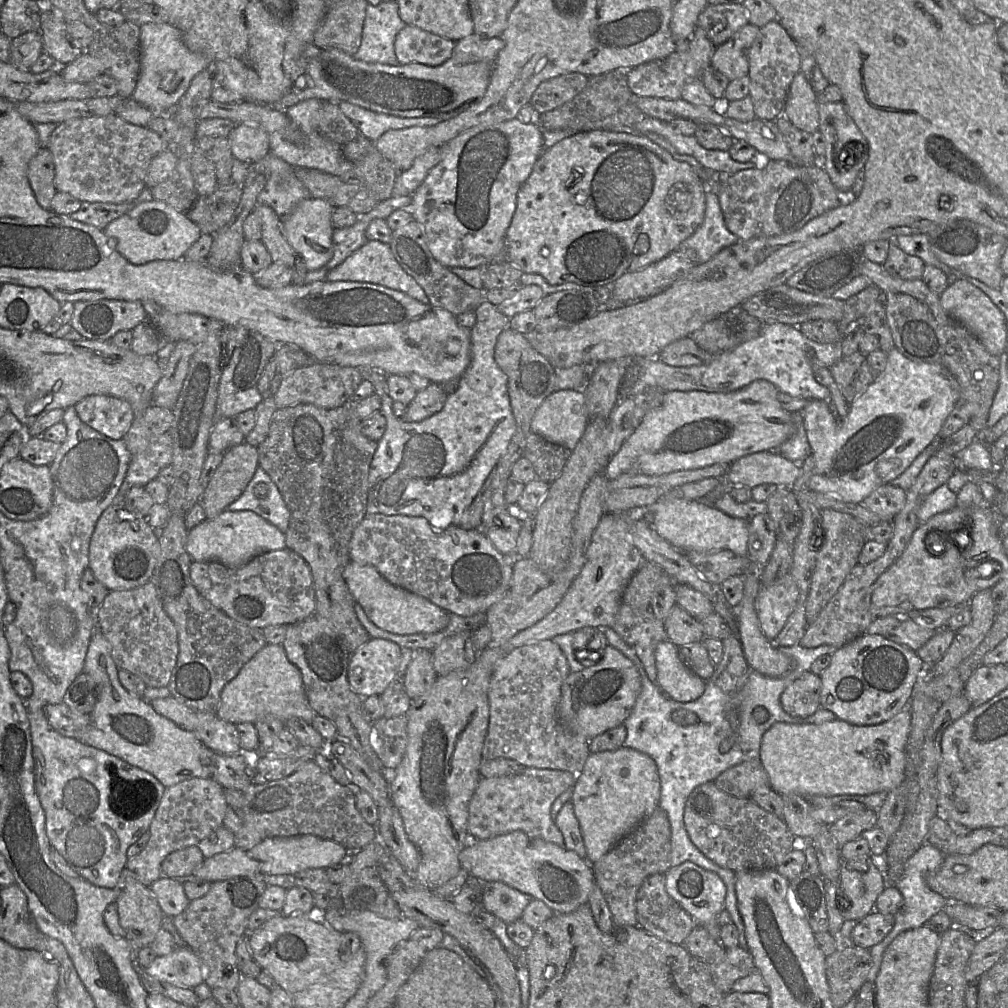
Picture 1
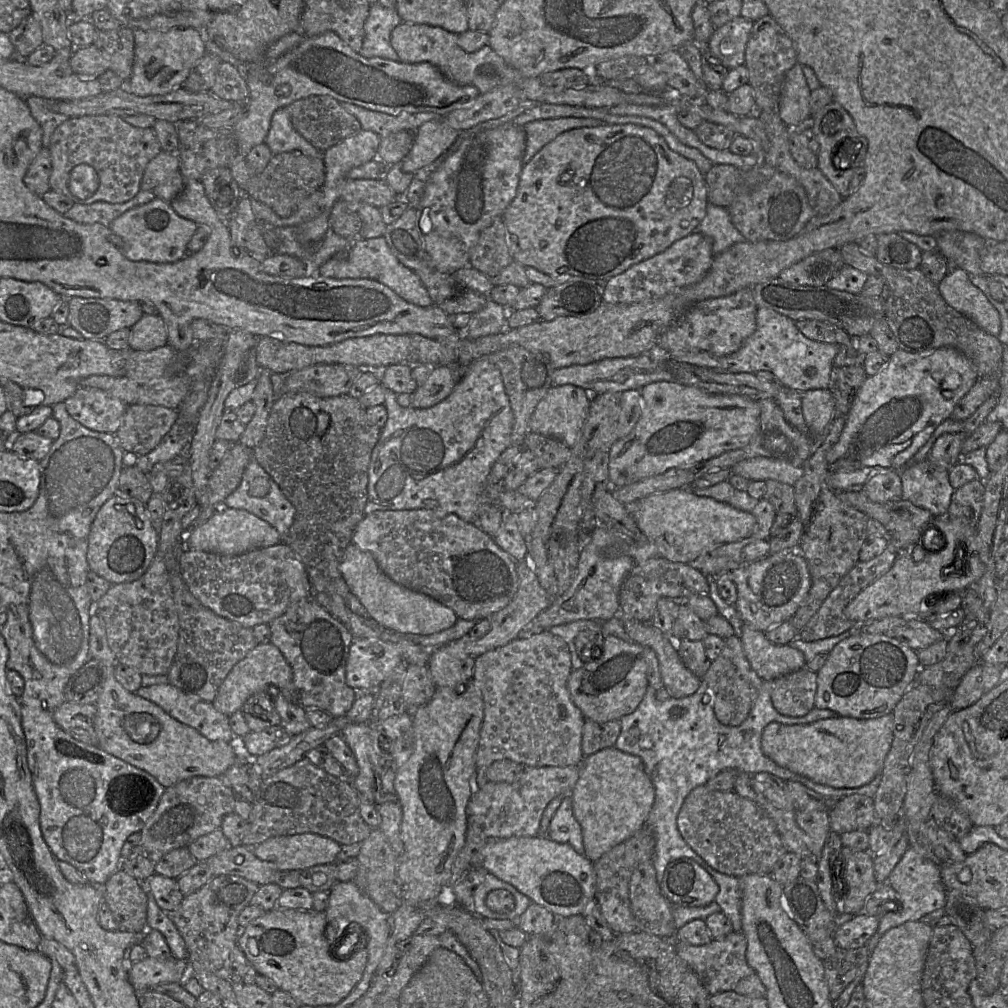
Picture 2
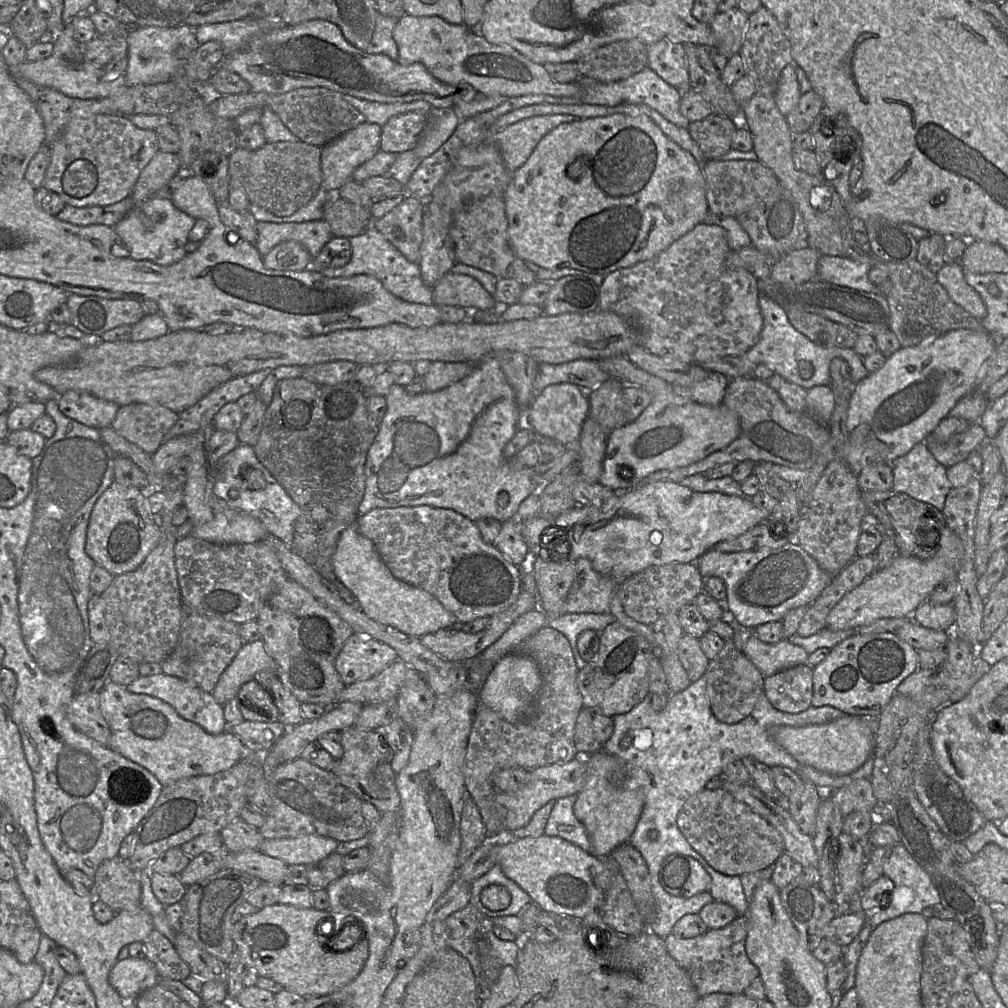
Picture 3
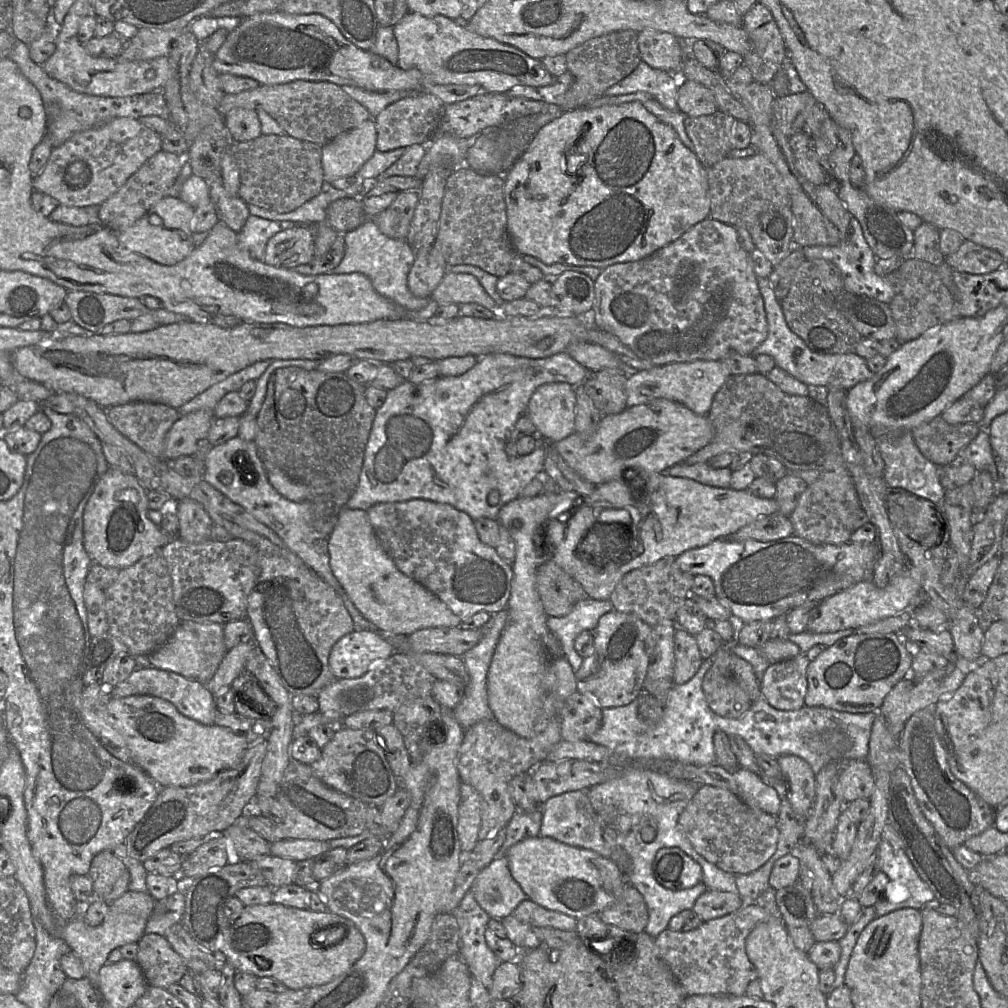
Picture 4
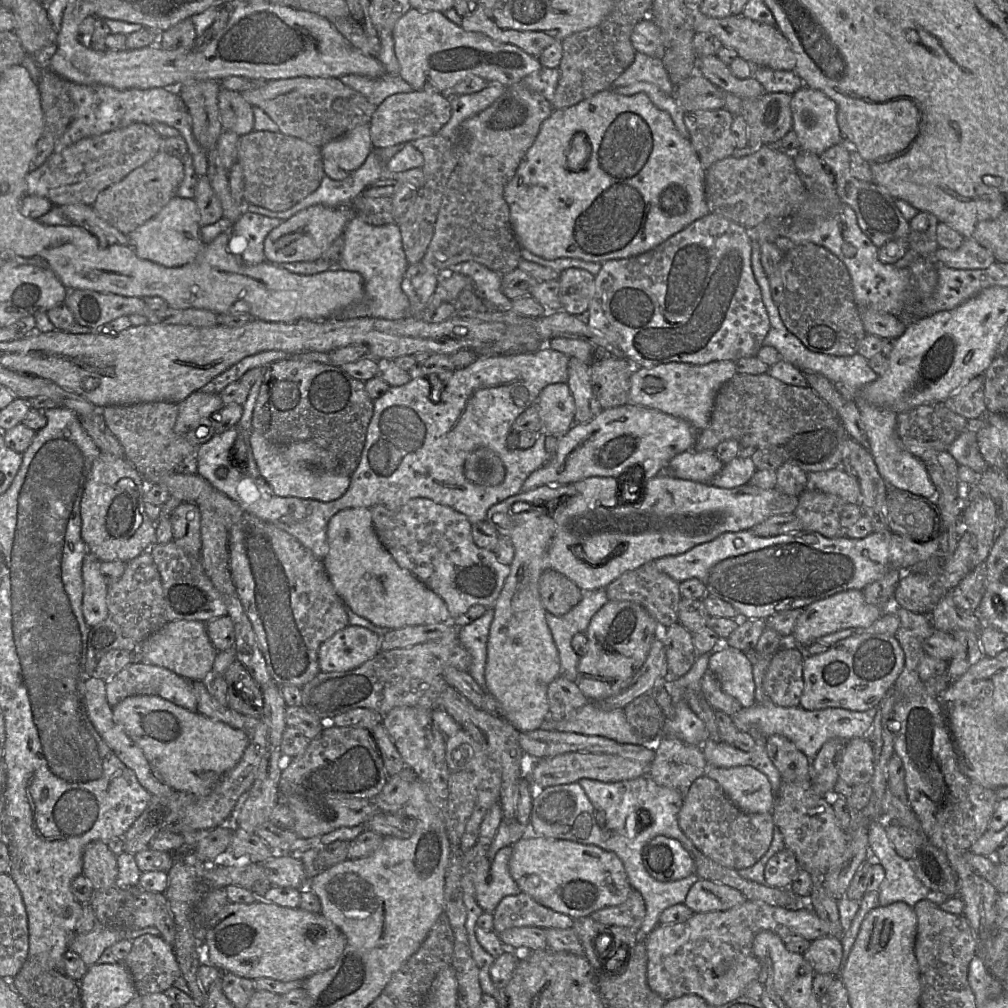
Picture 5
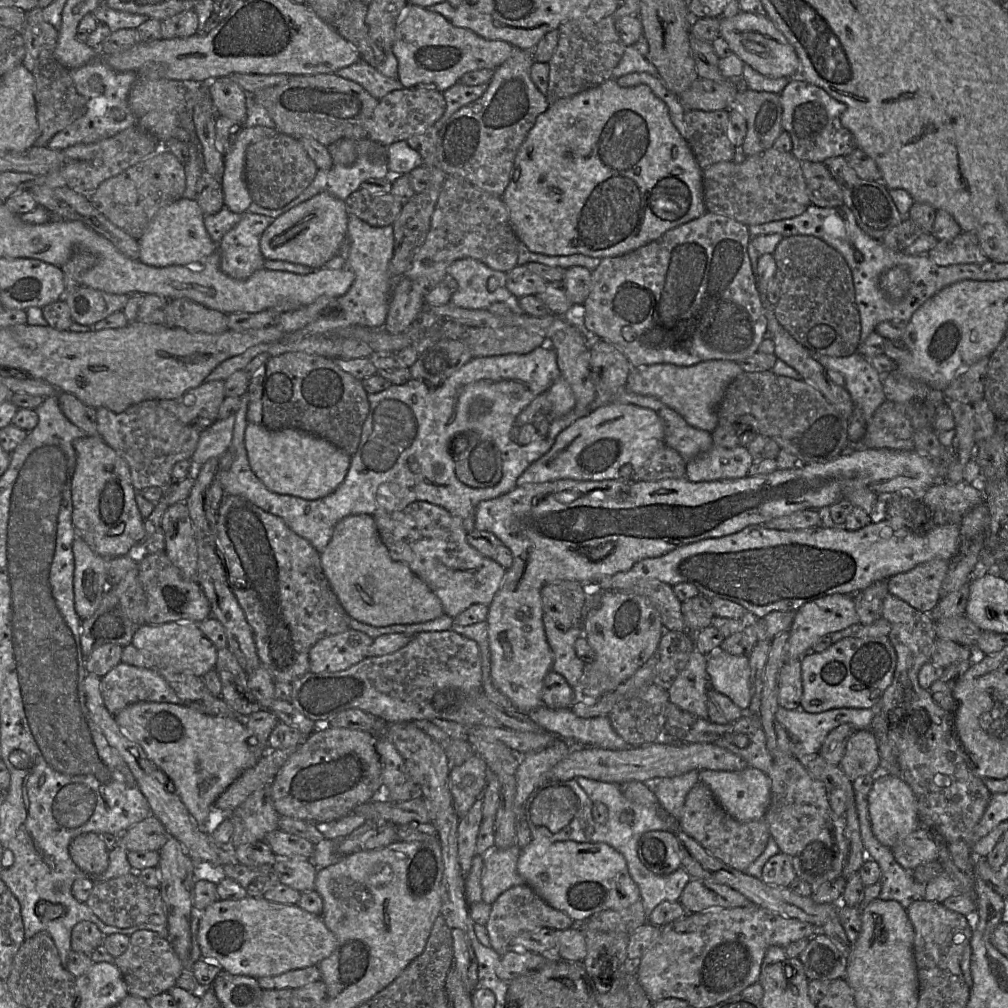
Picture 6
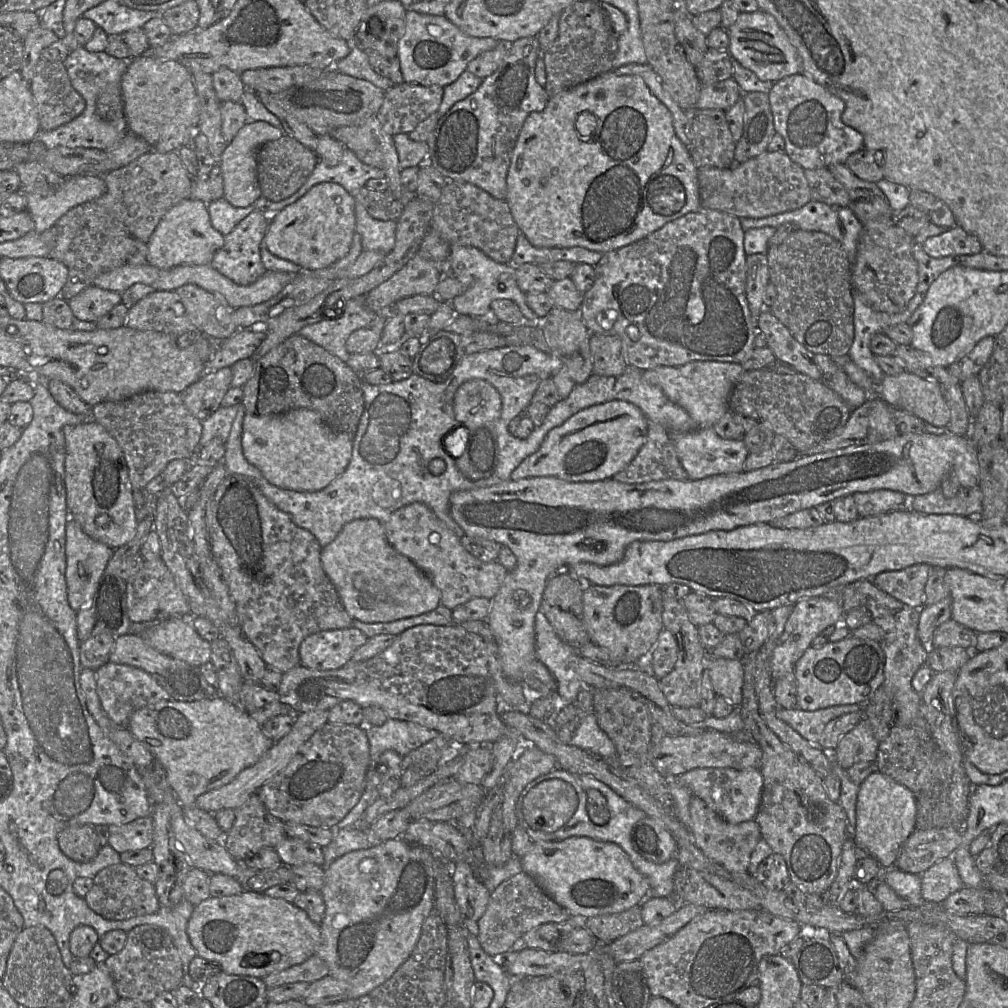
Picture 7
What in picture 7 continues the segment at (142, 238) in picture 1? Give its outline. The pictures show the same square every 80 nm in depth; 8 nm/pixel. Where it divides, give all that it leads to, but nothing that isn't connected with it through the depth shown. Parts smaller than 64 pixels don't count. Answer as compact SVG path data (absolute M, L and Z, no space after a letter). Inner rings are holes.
M188 198L165 213L146 244L148 264L167 270L180 265L210 264L216 251L224 244L224 235L213 228L208 204L202 200Z

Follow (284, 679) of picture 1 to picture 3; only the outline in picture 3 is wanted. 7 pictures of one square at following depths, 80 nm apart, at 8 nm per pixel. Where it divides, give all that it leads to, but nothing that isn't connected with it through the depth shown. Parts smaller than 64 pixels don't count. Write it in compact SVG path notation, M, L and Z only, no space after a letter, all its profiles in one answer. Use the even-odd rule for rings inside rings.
M263 641L244 643L219 677L212 691L214 699L223 706L237 696L244 683L253 680L255 675L262 670L277 672L277 664L267 654Z

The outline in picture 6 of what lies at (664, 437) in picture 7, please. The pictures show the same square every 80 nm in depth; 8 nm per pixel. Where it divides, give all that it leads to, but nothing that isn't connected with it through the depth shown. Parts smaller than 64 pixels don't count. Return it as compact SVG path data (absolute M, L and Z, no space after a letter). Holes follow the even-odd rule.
M666 444L658 448L645 464L633 470L631 481L658 481L686 476L686 461L673 448Z

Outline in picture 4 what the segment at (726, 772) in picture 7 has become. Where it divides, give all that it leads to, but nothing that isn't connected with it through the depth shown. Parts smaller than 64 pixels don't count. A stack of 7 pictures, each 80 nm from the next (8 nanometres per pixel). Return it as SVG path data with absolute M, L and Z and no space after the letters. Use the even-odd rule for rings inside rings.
M744 768L730 772L738 790L737 796L747 806L777 816L780 798L776 790L761 775Z

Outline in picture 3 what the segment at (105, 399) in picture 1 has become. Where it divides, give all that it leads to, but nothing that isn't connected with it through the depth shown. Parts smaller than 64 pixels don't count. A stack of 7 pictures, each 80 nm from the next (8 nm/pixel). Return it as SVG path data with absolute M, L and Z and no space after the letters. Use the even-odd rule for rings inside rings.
M66 391L59 394L60 411L69 418L95 429L110 427L119 405L81 391Z

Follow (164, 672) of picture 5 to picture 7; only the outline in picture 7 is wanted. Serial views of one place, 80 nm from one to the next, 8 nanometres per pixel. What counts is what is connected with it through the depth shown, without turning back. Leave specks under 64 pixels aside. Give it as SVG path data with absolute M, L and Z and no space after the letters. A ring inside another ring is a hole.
M109 662L97 669L95 674L96 691L101 706L117 725L126 726L131 714L138 709L161 700L172 699L151 675L136 667Z

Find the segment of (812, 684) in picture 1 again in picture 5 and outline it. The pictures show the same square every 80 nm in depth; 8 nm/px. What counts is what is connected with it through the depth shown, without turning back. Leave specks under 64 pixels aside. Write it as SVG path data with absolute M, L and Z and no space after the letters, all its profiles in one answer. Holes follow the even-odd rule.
M782 648L771 659L763 689L777 706L798 707L804 690L803 665L806 649Z

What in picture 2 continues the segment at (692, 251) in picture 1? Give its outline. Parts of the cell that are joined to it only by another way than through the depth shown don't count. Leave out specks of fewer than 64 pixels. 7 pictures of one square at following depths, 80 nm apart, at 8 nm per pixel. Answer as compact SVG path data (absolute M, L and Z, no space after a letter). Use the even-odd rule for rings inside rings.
M710 202L705 217L695 231L710 239L714 256L737 243L747 241L733 225L728 210Z

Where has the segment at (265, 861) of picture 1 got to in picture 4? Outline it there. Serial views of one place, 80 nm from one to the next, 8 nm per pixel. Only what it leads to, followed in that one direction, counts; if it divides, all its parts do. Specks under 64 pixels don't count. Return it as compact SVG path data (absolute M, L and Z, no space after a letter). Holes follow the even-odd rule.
M282 839L270 844L270 855L287 858L296 862L314 859L331 847L328 841L309 839Z

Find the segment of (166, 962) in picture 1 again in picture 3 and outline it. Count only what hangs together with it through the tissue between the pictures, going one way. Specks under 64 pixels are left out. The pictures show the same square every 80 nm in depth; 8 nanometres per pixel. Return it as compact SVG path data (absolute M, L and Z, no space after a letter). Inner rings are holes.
M146 958L118 961L109 973L110 984L126 1000L135 1000L159 981L157 970Z

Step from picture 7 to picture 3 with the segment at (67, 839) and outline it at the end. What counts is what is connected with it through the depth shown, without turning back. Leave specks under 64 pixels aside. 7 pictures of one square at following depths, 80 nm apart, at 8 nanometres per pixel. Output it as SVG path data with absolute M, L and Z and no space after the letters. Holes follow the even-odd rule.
M119 856L103 861L94 875L94 895L115 913L140 906L141 884L128 860Z

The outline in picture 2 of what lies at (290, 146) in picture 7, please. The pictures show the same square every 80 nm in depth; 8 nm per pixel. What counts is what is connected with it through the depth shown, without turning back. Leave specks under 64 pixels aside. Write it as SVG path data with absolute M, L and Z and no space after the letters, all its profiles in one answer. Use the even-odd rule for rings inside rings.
M299 151L272 155L268 165L261 173L254 172L247 164L246 157L237 154L230 165L233 179L242 193L270 207L278 216L293 214L300 202L319 190L325 180L325 165L322 157L305 156Z

